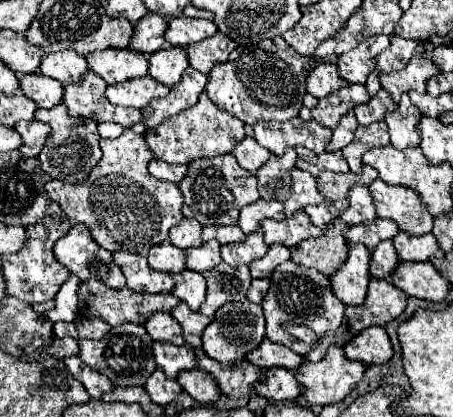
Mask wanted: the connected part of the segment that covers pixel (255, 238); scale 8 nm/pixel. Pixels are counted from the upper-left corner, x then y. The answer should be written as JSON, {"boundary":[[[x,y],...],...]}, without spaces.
{"boundary":[[[257,229],[247,235],[245,241],[241,243],[229,243],[221,245],[221,257],[229,265],[249,265],[255,259],[261,259],[267,253],[267,245],[263,241],[263,231]]]}

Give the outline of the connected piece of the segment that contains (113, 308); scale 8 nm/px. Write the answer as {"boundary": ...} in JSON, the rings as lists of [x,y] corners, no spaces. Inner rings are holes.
{"boundary":[[[89,279],[83,281],[79,287],[79,311],[81,315],[89,315],[89,317],[99,317],[109,325],[119,325],[123,321],[133,321],[133,323],[145,323],[145,319],[153,313],[153,311],[165,311],[169,313],[175,305],[179,303],[179,299],[171,293],[135,293],[129,287],[121,287],[121,289],[111,289],[105,283],[97,281],[97,279]]]}

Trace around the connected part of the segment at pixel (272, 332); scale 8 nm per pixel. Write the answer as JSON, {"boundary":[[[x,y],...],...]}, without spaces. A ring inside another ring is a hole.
{"boundary":[[[285,261],[281,263],[273,275],[271,275],[271,289],[267,291],[265,299],[263,299],[263,315],[267,321],[267,333],[265,337],[281,343],[289,349],[293,349],[299,355],[307,355],[311,351],[311,345],[295,339],[285,327],[283,323],[297,323],[297,325],[307,325],[311,327],[319,337],[327,331],[333,331],[341,325],[343,321],[343,313],[345,313],[345,303],[335,297],[333,289],[331,289],[331,281],[329,277],[325,277],[319,271],[313,271],[309,267],[303,267],[295,261]]]}

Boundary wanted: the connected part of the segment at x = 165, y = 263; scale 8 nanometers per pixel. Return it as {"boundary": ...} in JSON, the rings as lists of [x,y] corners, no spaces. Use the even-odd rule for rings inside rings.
{"boundary":[[[169,241],[151,247],[147,259],[149,259],[149,265],[157,271],[177,273],[177,271],[185,269],[185,251],[171,245]]]}

